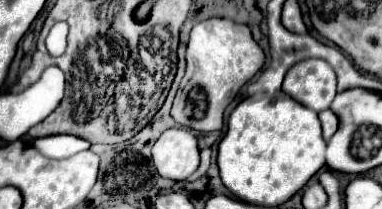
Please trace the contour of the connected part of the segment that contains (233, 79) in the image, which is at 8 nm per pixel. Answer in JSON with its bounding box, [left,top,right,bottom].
[172,17,264,131]

